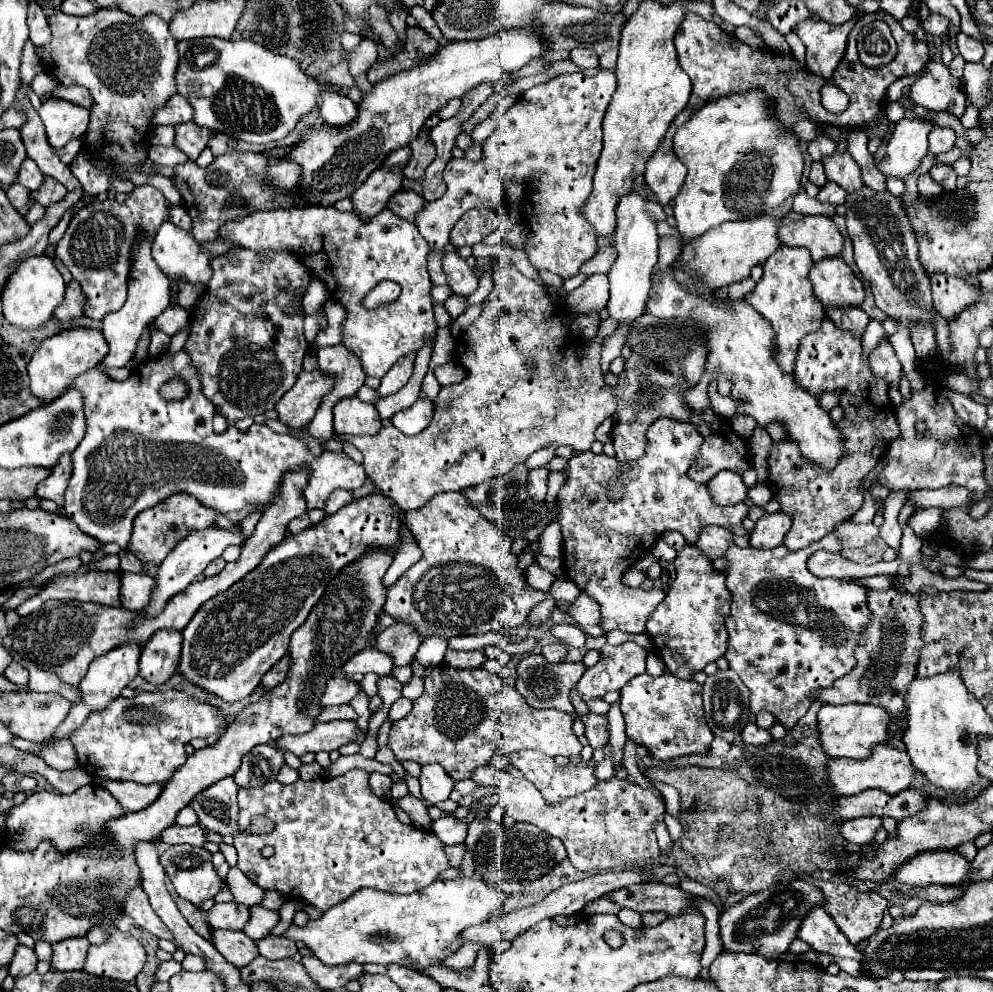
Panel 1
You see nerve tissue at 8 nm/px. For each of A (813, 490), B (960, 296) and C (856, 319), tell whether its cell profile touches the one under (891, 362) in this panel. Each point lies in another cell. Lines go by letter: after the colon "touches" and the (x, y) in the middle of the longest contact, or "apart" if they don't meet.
A: touches (875, 373)
B: apart
C: apart

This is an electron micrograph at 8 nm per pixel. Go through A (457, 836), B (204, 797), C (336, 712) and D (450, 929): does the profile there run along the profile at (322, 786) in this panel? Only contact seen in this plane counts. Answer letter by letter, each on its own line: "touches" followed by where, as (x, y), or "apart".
A: touches (437, 836)
B: touches (237, 811)
C: apart
D: touches (380, 891)

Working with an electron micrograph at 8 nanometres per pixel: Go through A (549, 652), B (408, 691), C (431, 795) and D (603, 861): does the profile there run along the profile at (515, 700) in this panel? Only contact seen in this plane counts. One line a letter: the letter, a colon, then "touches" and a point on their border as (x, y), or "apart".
A: apart
B: touches (423, 685)
C: touches (441, 766)
D: touches (477, 767)

